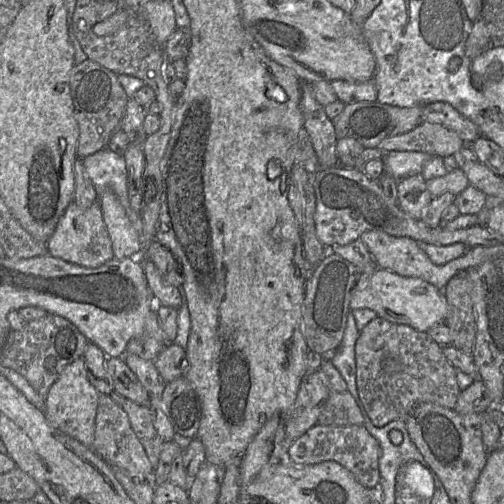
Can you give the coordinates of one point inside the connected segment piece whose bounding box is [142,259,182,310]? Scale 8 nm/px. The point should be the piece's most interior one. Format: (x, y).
(163, 293)

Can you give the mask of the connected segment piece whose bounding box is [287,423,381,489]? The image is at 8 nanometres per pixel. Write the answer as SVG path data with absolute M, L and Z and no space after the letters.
M319 423L298 437L289 447L287 461L296 466L333 460L352 472L366 488L374 488L380 481L379 460L381 447L364 425L324 426Z

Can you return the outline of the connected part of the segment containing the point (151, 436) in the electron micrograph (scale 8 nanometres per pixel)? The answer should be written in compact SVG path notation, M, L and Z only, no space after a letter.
M115 391L110 394L110 397L127 413L131 428L141 442L154 470L159 462L164 442L154 427L149 406L134 403Z

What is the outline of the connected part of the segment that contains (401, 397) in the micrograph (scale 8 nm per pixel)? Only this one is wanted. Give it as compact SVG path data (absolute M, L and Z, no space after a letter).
M378 316L360 332L355 360L359 398L376 427L397 419L405 420L417 405L425 402L450 409L456 405L461 391L456 369L443 355L442 346L426 332Z

